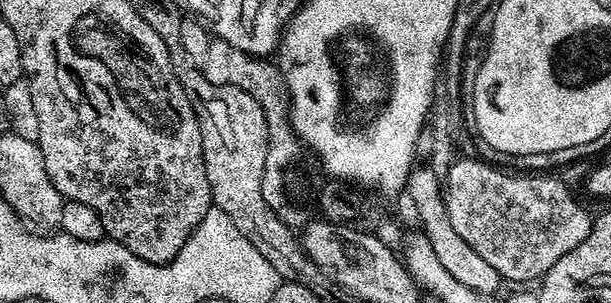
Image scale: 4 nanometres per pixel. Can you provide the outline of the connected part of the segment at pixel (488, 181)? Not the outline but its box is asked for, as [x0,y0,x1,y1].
[444,159,592,281]

